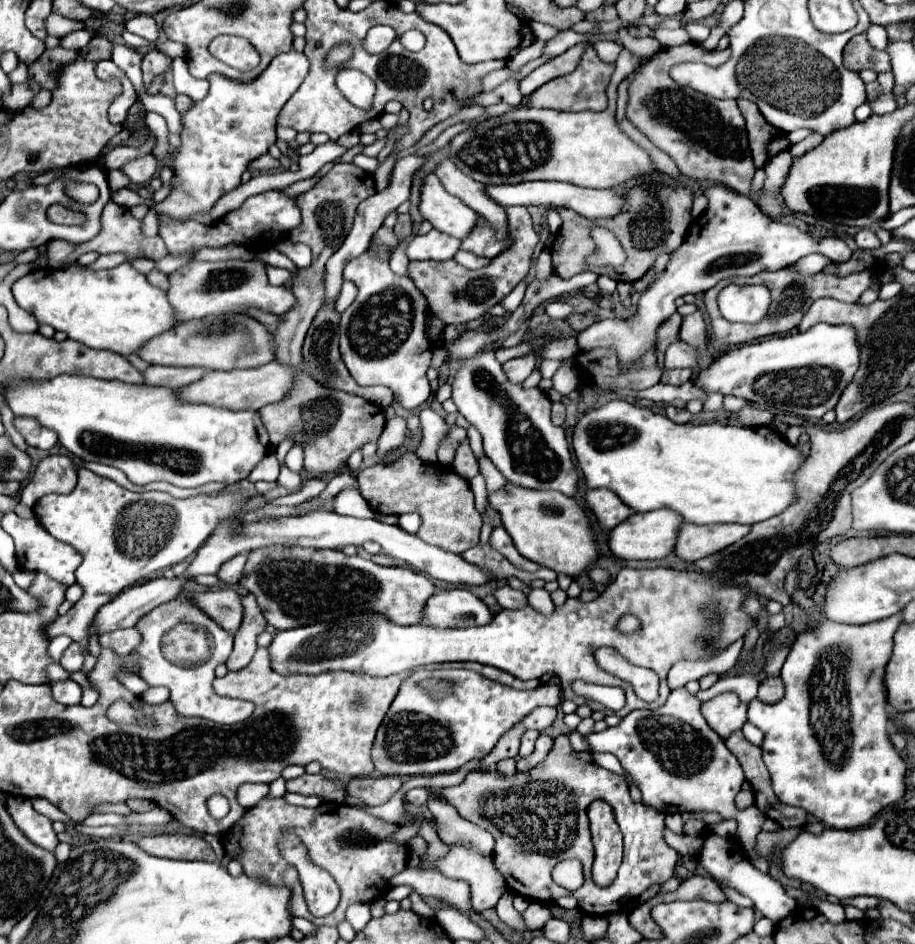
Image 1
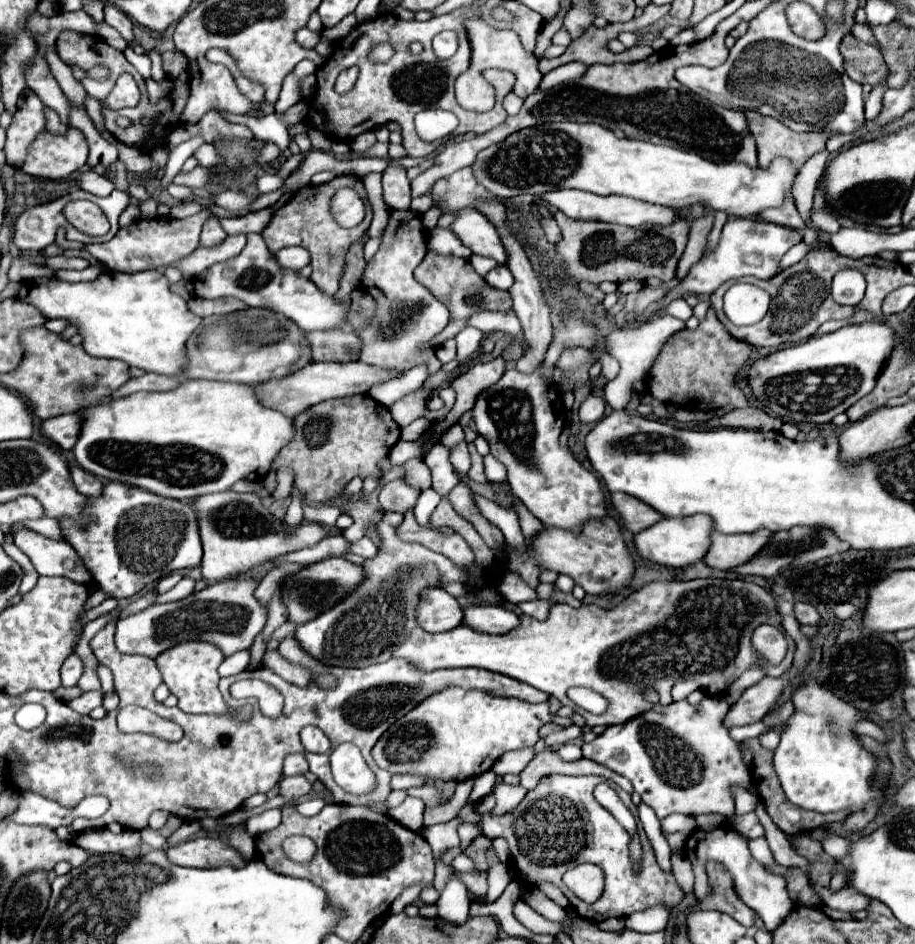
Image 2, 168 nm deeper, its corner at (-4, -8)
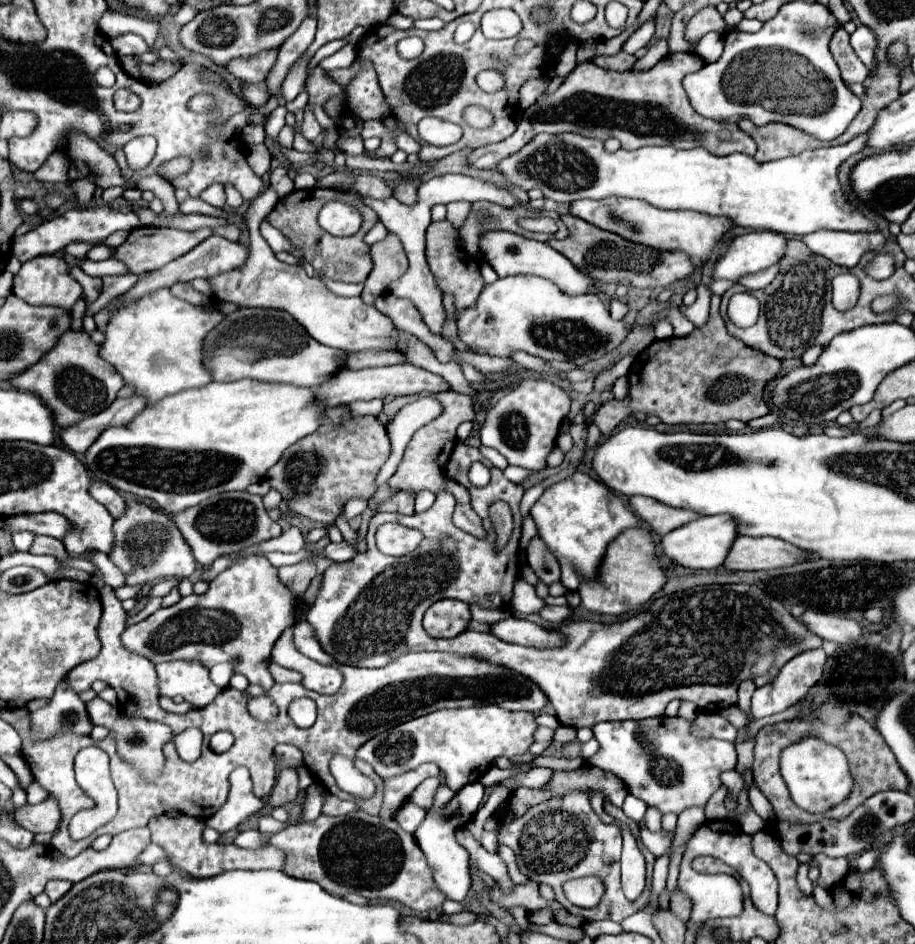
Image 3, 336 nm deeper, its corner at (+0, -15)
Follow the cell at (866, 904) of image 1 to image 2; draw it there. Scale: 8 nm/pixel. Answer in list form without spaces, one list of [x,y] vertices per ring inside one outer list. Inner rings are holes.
[[[813,885],[813,889],[821,895],[821,899],[823,899],[823,903],[825,903],[827,907],[837,909],[837,911],[843,911],[843,913],[863,911],[863,909],[869,907],[869,897],[857,893],[857,891],[851,889],[851,887],[849,887],[849,889],[843,887],[843,889],[839,889],[837,893],[831,893],[827,887],[821,889],[821,887],[815,887],[815,885]]]

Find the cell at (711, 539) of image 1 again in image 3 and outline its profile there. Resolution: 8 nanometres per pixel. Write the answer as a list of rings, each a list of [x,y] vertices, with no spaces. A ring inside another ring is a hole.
[[[739,536],[727,554],[727,570],[771,570],[805,562],[809,552],[779,538]]]

